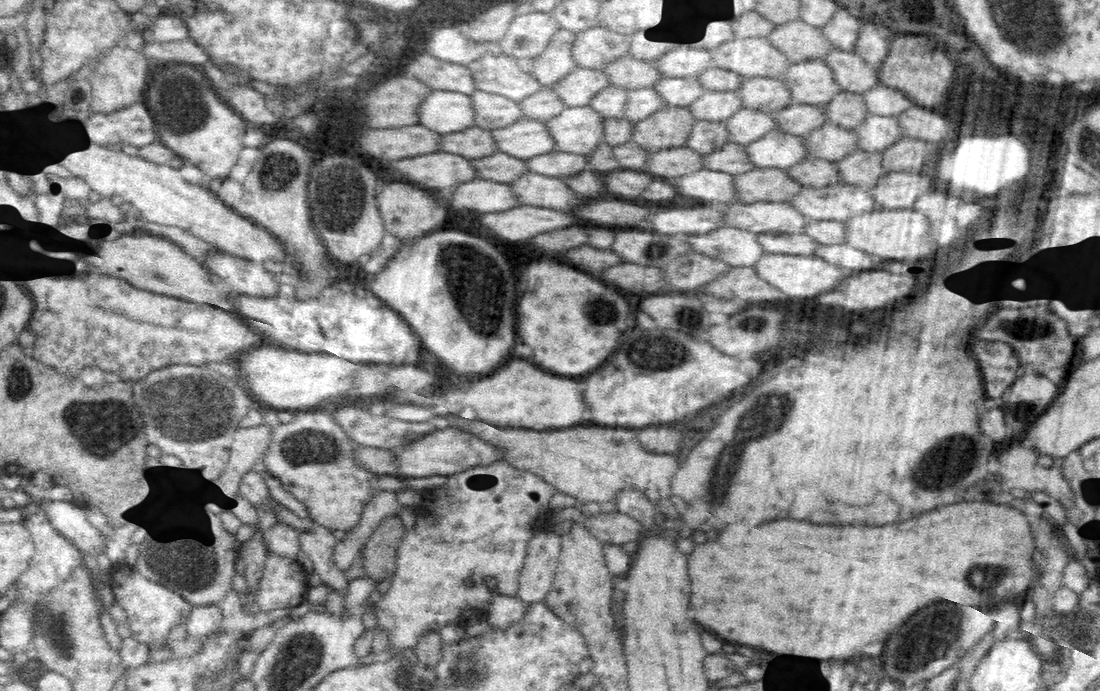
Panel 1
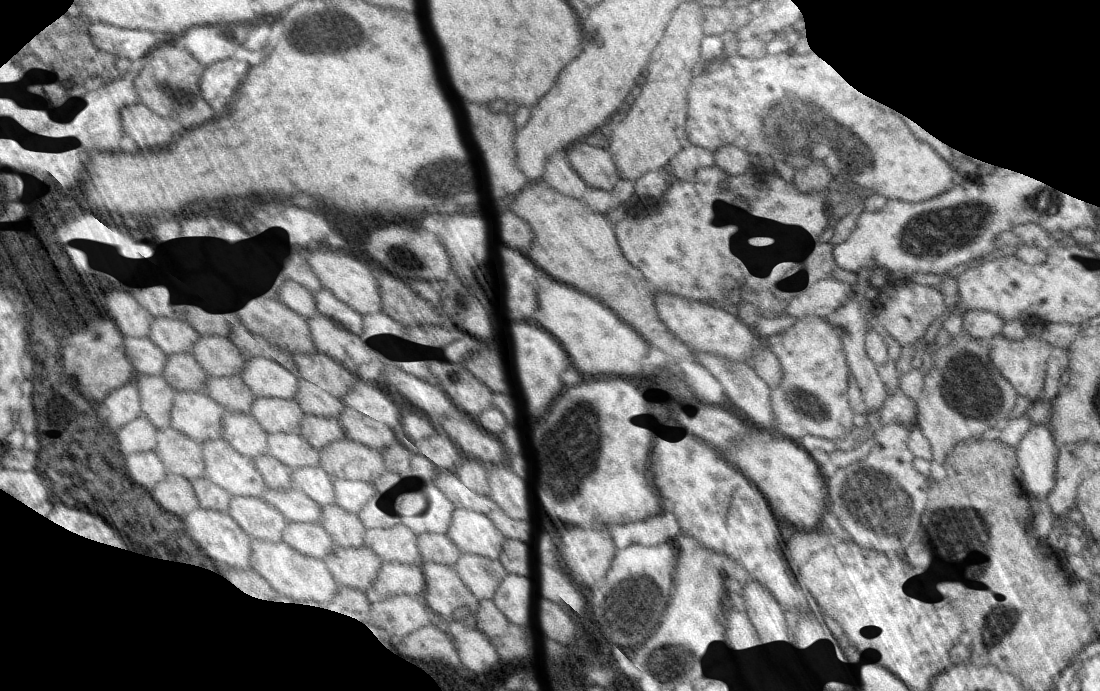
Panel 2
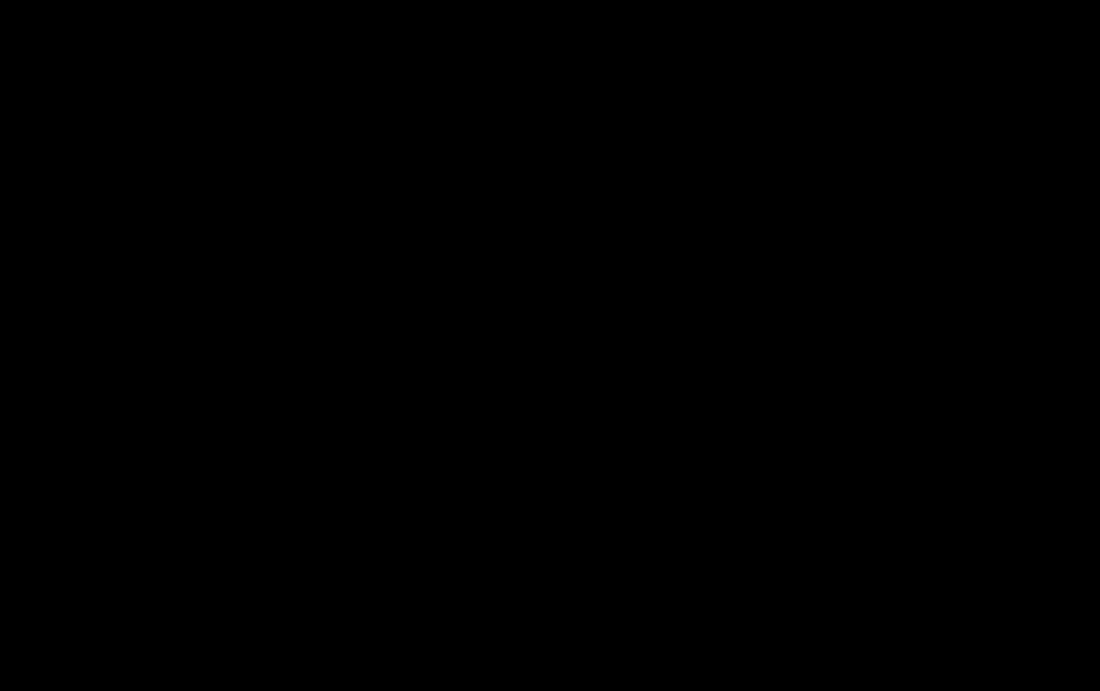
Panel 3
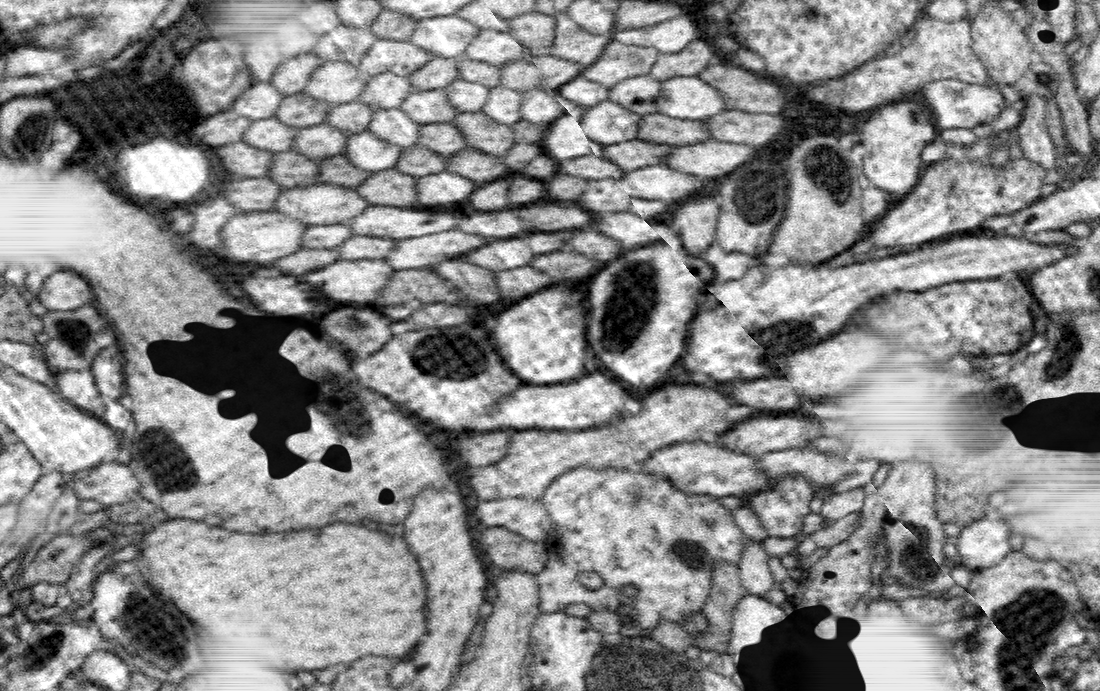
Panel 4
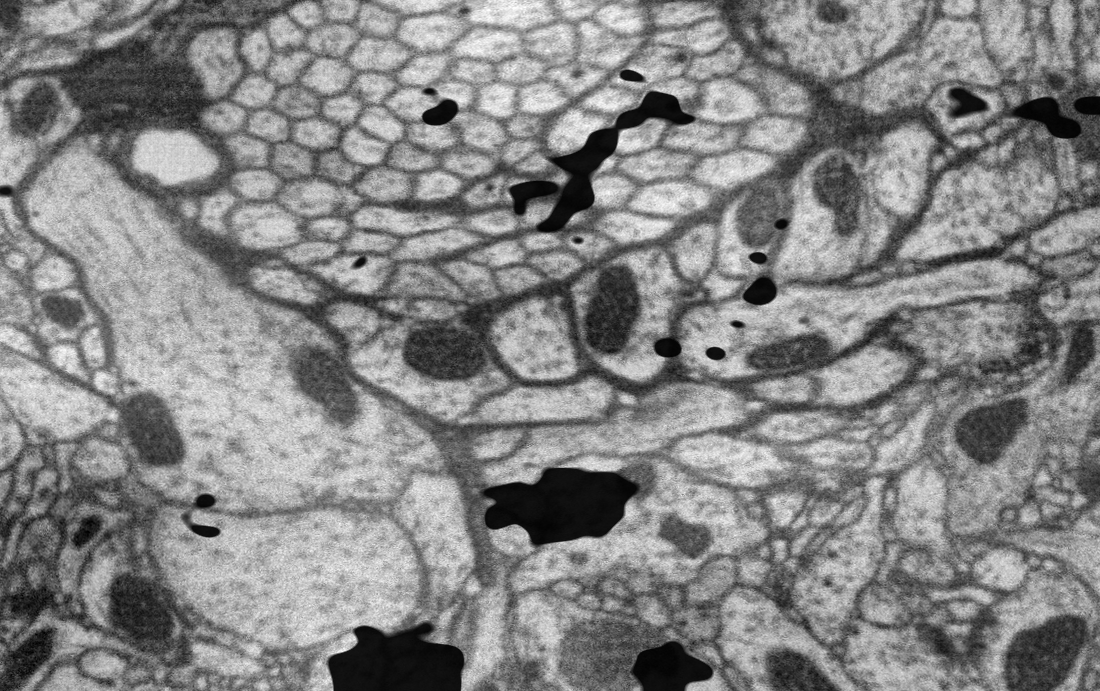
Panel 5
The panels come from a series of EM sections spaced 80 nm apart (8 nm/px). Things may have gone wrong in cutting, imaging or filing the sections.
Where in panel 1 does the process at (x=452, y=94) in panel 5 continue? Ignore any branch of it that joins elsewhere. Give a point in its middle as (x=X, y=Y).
(x=680, y=93)

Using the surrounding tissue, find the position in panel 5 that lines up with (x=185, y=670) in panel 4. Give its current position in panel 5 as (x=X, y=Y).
(x=174, y=664)

